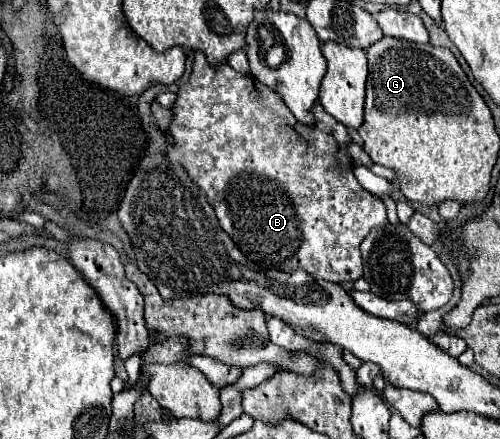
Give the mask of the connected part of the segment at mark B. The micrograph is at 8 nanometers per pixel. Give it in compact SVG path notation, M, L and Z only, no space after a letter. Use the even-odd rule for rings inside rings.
M196 51L194 65L192 65L192 75L190 75L188 83L178 89L178 97L176 97L174 105L170 107L170 113L172 113L172 121L170 121L170 127L164 131L164 135L172 137L174 143L166 145L168 159L172 163L178 163L180 167L184 167L184 171L188 173L188 177L200 187L200 191L206 195L208 203L214 207L216 217L220 221L220 227L230 235L230 239L236 243L236 247L246 255L246 259L252 265L256 265L258 269L278 269L282 273L294 273L294 271L302 269L312 279L326 279L326 281L334 281L334 283L356 281L356 279L362 277L360 243L366 239L366 235L374 227L382 227L386 223L386 205L376 195L364 191L360 187L360 183L356 181L356 177L354 177L354 163L352 163L352 157L348 153L352 137L348 135L348 131L346 131L344 125L340 125L336 119L332 119L332 115L328 115L322 109L322 105L320 105L318 99L316 99L316 103L314 103L314 107L310 111L314 115L314 119L316 119L314 125L304 125L304 123L300 123L292 115L292 111L284 105L284 99L272 87L260 83L252 75L238 73L228 63L210 65L210 61L204 57L204 53Z

